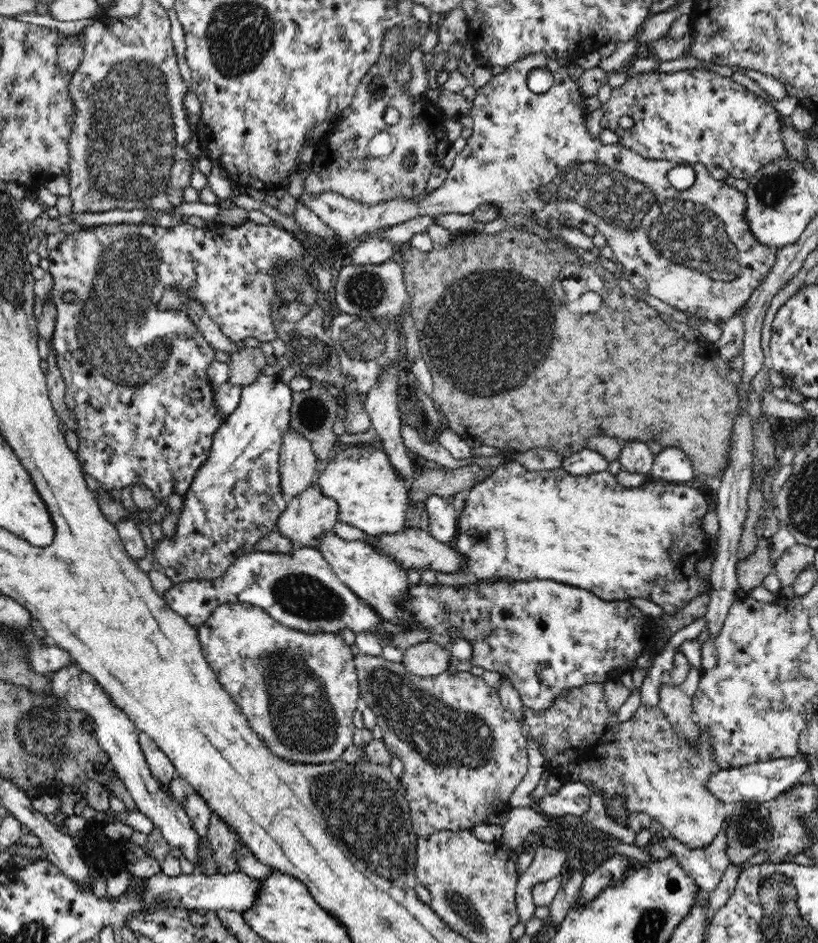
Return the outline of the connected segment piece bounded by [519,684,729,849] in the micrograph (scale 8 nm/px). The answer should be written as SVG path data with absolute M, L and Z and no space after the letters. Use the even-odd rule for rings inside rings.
M588 684L580 688L566 690L563 692L564 696L560 696L560 700L556 700L556 704L552 704L552 708L548 708L546 712L533 712L533 710L529 710L524 706L524 715L526 716L524 716L523 721L519 721L519 723L522 729L526 729L526 731L530 732L530 737L532 737L538 745L542 745L540 746L540 751L543 752L543 757L545 758L544 769L552 775L557 775L562 783L580 781L592 787L594 791L603 793L607 798L623 796L623 798L626 798L626 813L648 814L652 819L656 819L660 822L665 829L668 829L670 836L680 841L680 843L686 844L686 846L691 849L705 849L709 845L709 842L712 842L723 828L729 809L729 806L717 800L716 796L712 795L706 788L706 784L712 776L712 764L716 762L716 755L714 755L714 750L711 746L711 736L702 731L702 734L700 734L700 746L696 746L696 748L689 746L689 744L677 734L677 731L672 727L670 721L668 721L659 707L647 708L647 706L644 706L642 703L638 706L638 710L636 710L636 713L630 720L619 722L618 719L616 719L617 714L611 712L607 706L607 699L604 698L604 686L605 684Z

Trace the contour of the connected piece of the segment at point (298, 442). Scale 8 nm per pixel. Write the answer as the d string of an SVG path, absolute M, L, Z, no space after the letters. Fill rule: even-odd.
M289 428L280 446L279 468L281 493L287 499L302 494L316 477L320 462L312 450L309 440Z

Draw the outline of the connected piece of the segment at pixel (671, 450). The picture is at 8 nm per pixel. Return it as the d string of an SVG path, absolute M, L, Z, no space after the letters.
M663 447L655 455L650 479L674 484L694 484L695 473L690 457L678 447Z

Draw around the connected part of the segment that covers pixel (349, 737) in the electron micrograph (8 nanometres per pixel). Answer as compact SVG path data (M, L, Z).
M226 603L215 608L210 616L197 628L197 635L201 642L202 652L211 670L216 673L218 681L232 699L242 710L252 730L258 734L258 737L268 746L268 749L274 755L282 759L290 760L292 763L331 763L341 758L342 753L348 746L353 744L353 736L356 730L352 723L352 717L357 709L361 709L359 690L359 681L357 680L357 671L355 670L355 656L346 644L342 635L339 633L308 633L284 626L282 623L274 620L263 608L248 603Z

